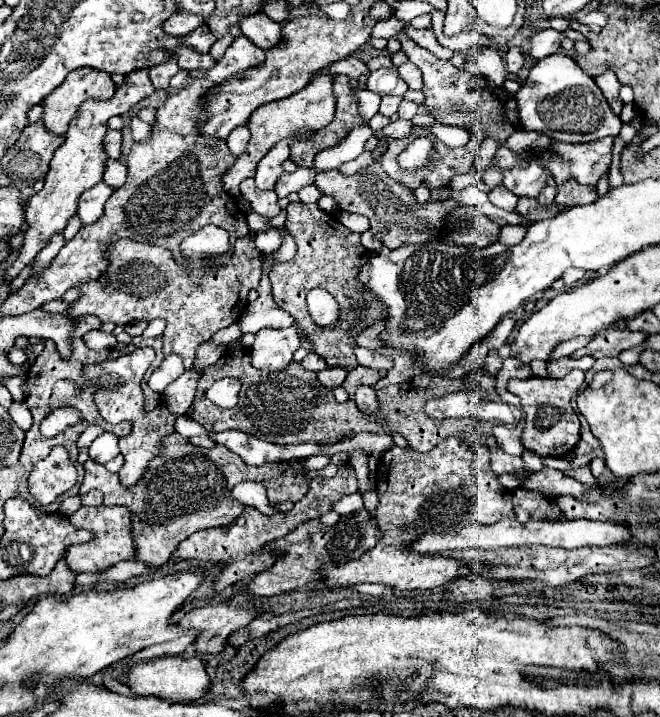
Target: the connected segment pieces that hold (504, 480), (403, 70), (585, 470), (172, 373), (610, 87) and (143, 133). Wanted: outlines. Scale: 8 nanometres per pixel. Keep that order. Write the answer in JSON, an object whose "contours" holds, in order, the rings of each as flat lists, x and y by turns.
{"contours":[[[500,474,498,476,498,482,500,482,502,488,510,492,522,486,522,480,518,476,514,476,514,474]],[[406,62,406,64,398,66,398,74,406,80,406,84,412,90,422,90,422,74,420,74,420,70,412,62]],[[582,466,578,470,566,470,566,474,572,474,572,478,576,478,578,482,588,482,588,484,596,482,596,478,590,472,590,466]],[[168,354,164,356,164,360,160,362,160,366,152,372,150,380,148,380,148,386,154,390,154,392,164,392,164,388,174,382,176,378,180,378,184,374,184,366,182,366,182,360,180,356,176,354]],[[604,72,604,74,600,74,600,76,596,76,594,78,596,80,596,84,600,86,600,90,604,92,604,96,606,96,606,100,608,100,608,104,612,104,612,110,616,112,616,114,620,114,622,112,622,100,619,97,619,90,621,88,621,84,618,82,618,79,614,72]],[[138,116,130,118,130,130,132,130,132,138,134,140,146,140,146,138,150,138,150,124,142,122]]]}

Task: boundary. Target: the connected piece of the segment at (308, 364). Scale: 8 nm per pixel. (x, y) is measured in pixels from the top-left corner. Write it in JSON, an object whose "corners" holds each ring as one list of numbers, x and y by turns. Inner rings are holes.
{"corners":[[310,352,310,354,302,360,302,366,304,366,306,370,310,370,310,372,320,372,320,370,326,368,326,362,324,362,324,358,316,356,316,352]]}

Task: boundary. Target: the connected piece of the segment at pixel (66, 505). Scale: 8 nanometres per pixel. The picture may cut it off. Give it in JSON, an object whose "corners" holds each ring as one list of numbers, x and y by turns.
{"corners":[[70,496,70,498,64,498,64,500,60,502,58,512,68,518,68,516,72,516,80,506,82,506,82,504,80,504,80,498,78,498,78,496]]}

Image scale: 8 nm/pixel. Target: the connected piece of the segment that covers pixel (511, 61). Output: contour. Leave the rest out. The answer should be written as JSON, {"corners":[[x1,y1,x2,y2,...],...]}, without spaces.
{"corners":[[512,46,508,52,506,52,506,70,510,72,510,74,516,74,520,68,522,68,522,64,524,64,524,56,522,56,522,50,518,48,518,46]]}

